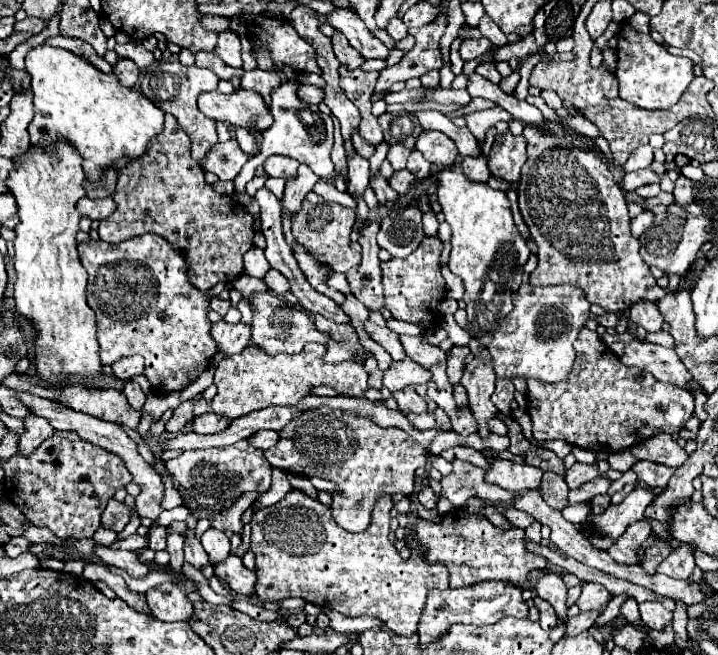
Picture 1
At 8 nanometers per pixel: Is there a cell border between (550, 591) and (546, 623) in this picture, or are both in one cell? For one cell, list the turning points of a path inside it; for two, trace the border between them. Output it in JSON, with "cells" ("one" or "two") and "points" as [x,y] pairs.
{"cells":"two","points":[[535,595],[547,601],[562,622]]}

